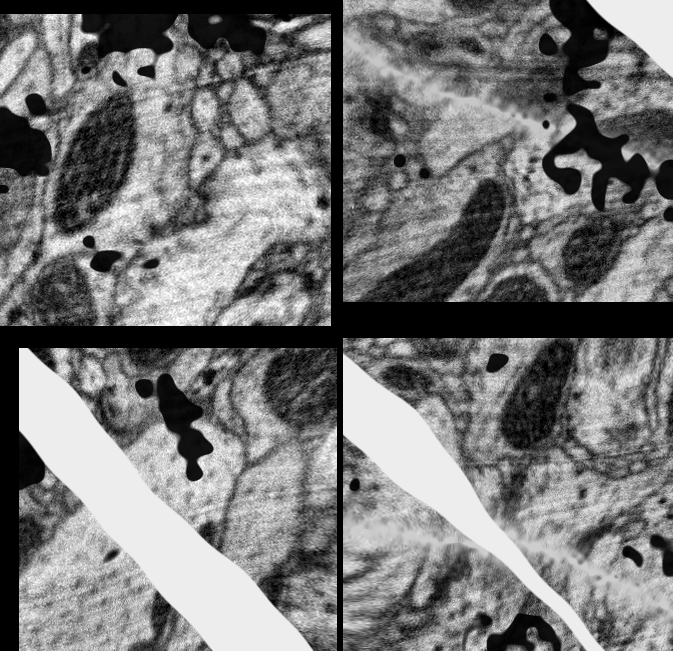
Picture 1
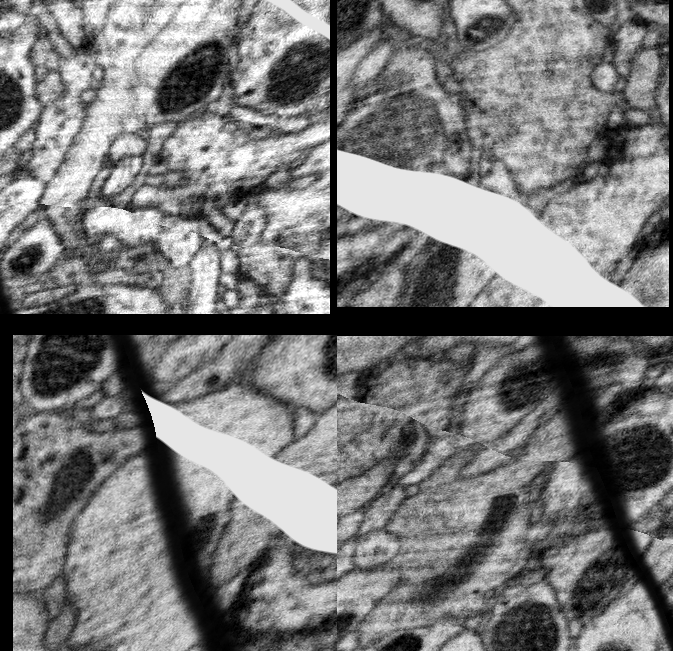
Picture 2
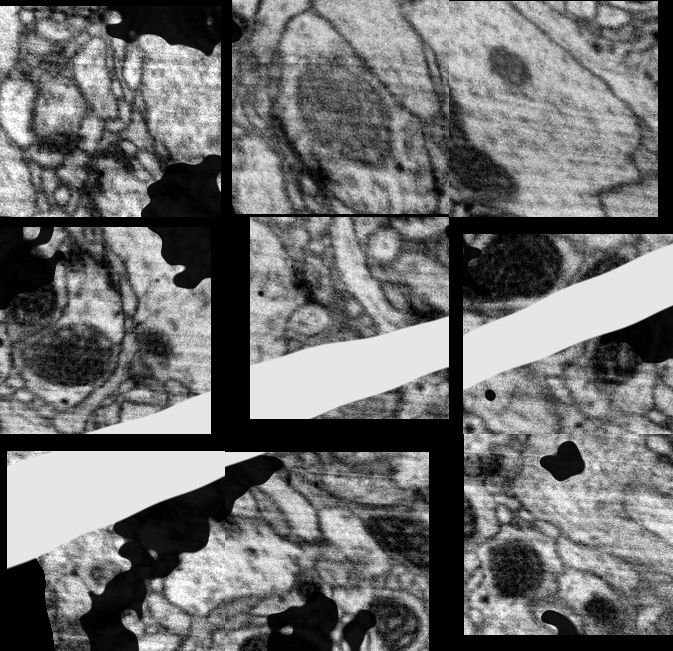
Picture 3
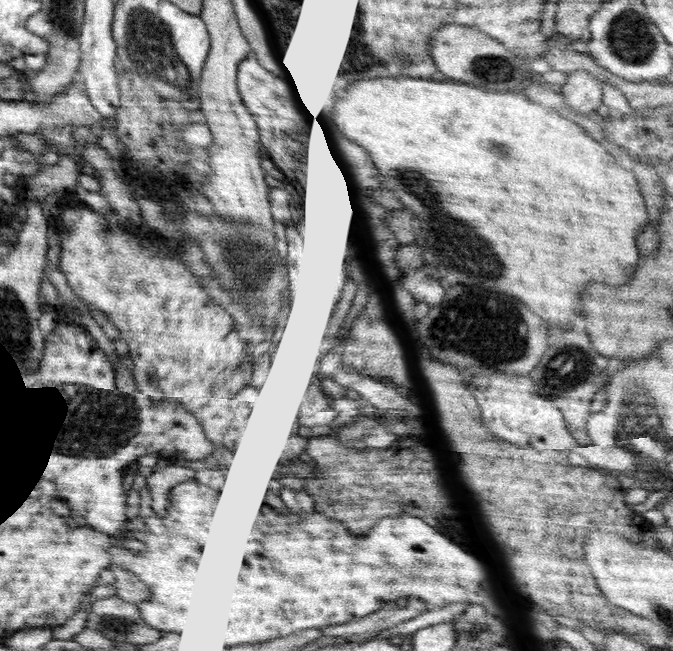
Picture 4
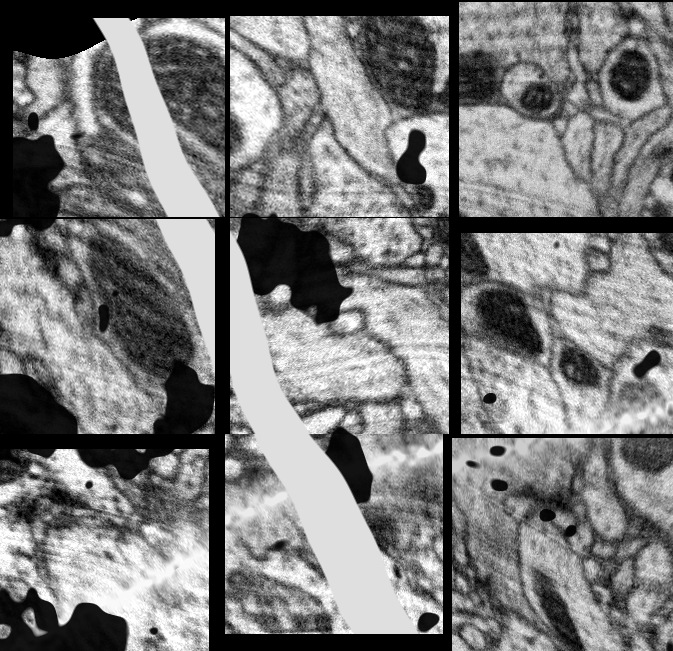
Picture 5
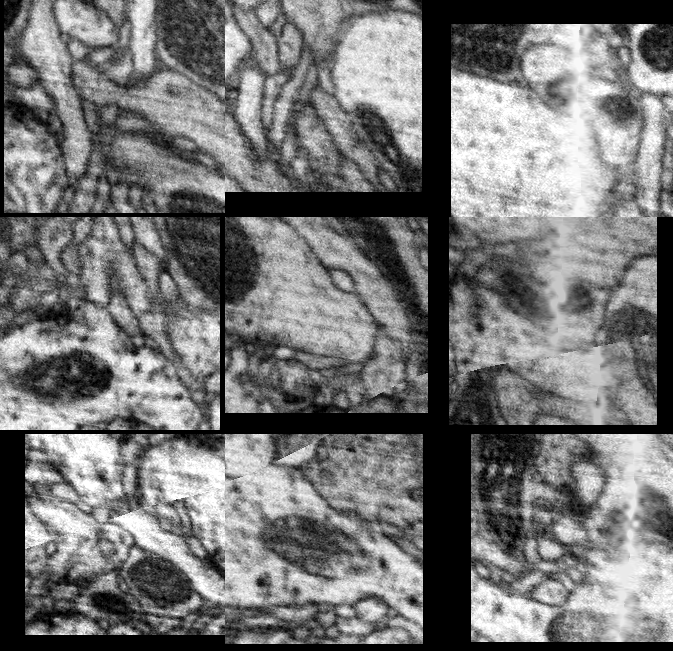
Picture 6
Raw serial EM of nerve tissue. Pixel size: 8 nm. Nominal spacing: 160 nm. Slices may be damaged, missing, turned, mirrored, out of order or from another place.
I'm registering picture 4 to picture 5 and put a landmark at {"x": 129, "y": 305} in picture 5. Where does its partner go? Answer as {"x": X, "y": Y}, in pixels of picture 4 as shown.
{"x": 231, "y": 254}

